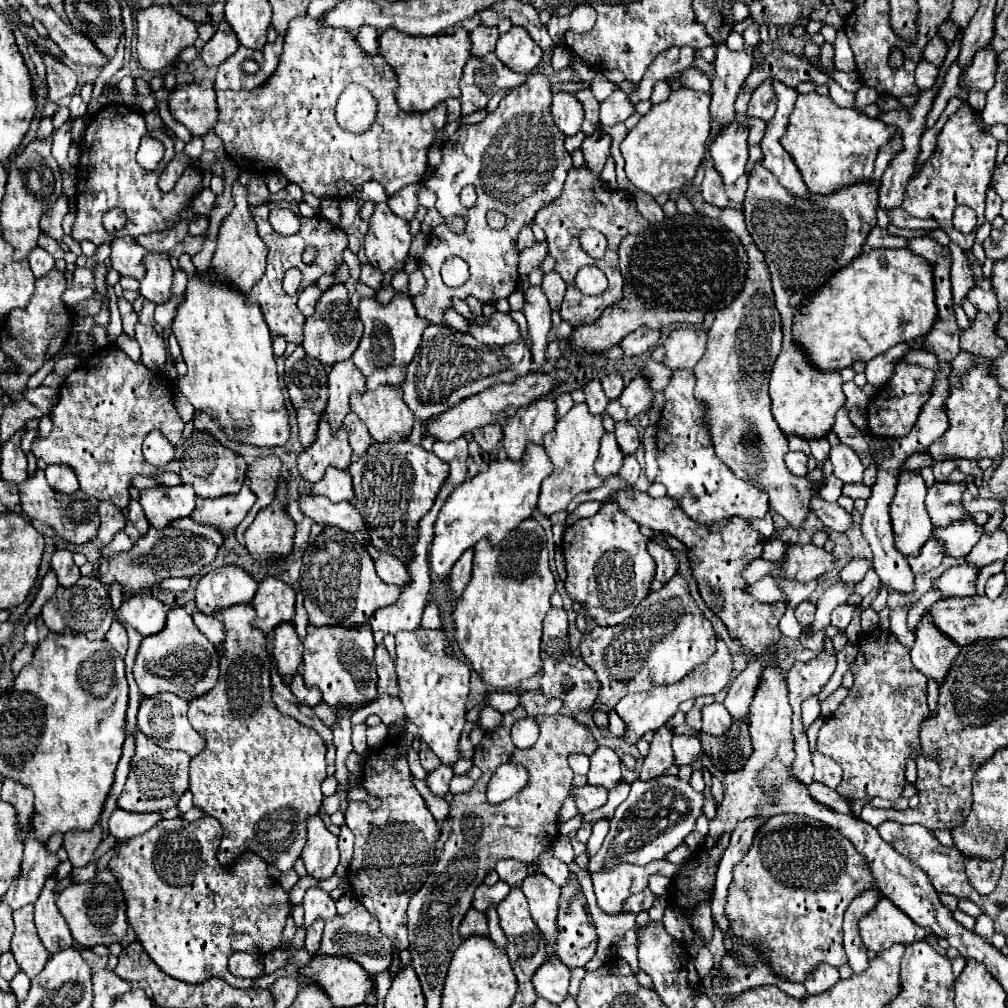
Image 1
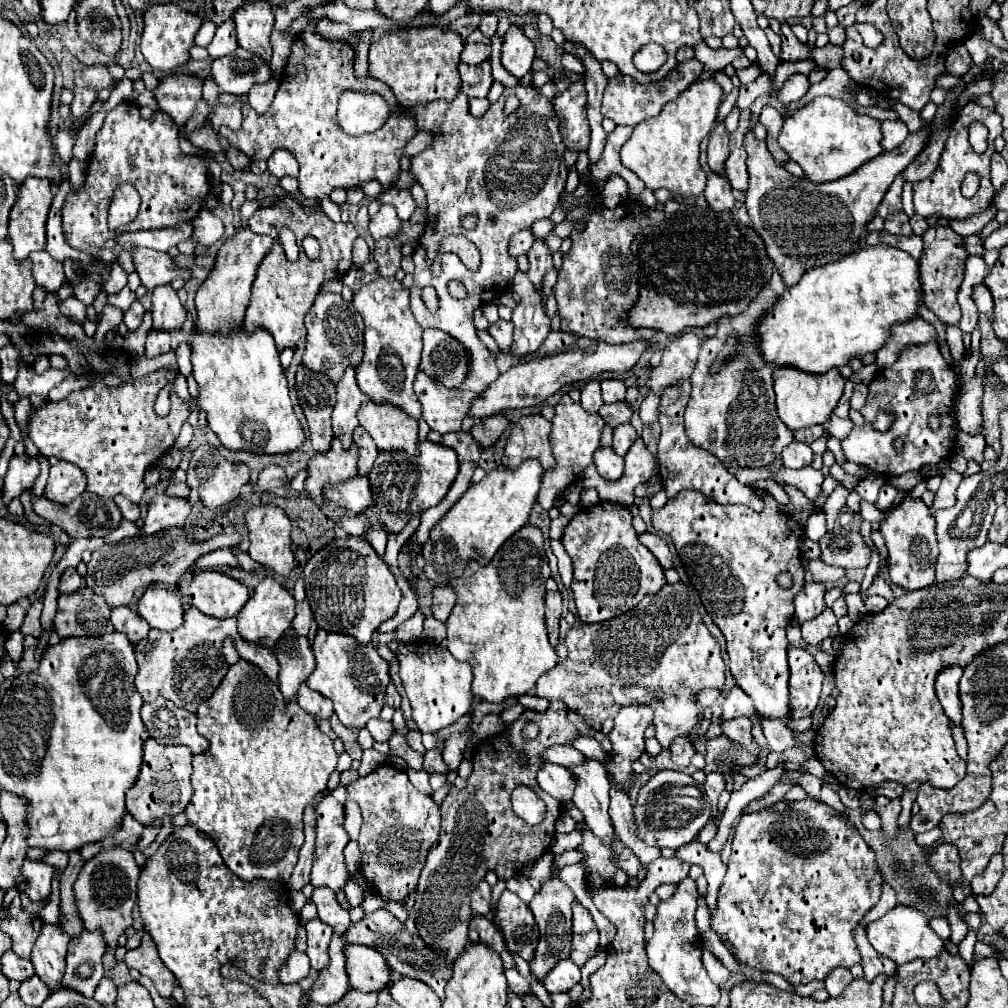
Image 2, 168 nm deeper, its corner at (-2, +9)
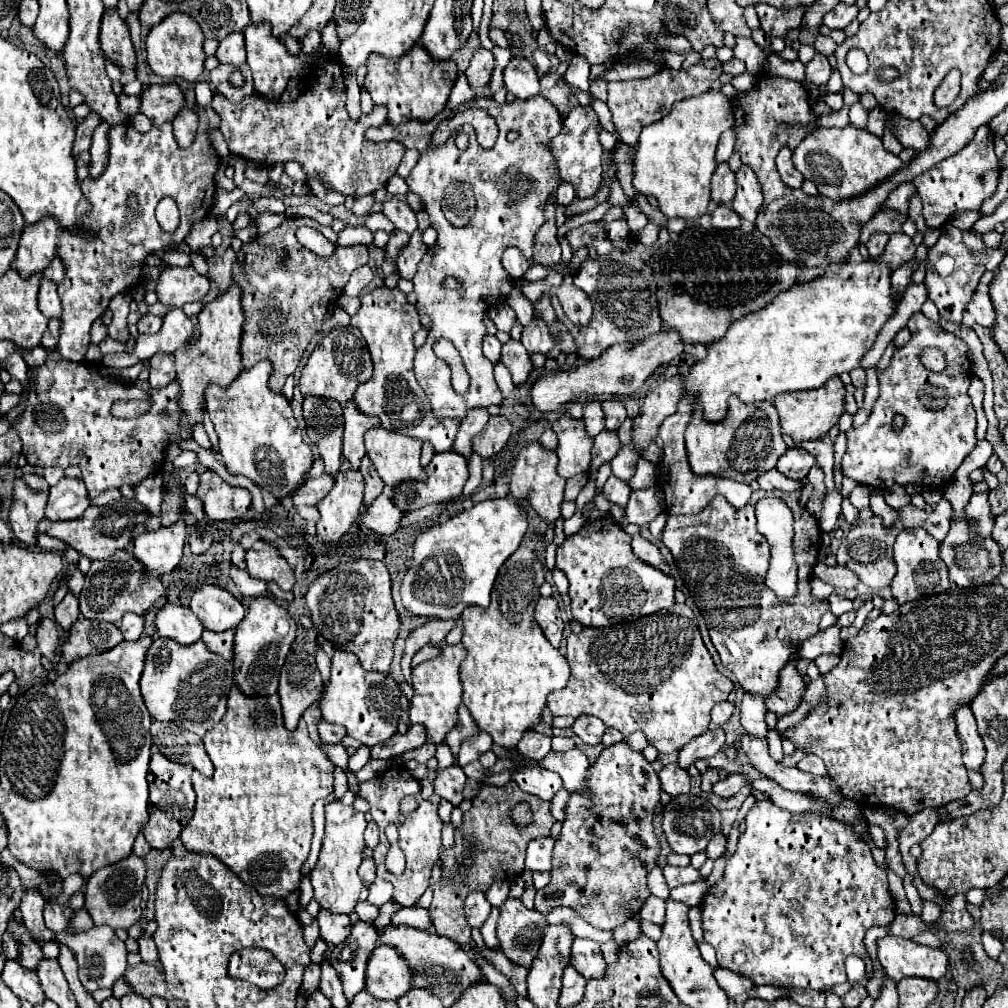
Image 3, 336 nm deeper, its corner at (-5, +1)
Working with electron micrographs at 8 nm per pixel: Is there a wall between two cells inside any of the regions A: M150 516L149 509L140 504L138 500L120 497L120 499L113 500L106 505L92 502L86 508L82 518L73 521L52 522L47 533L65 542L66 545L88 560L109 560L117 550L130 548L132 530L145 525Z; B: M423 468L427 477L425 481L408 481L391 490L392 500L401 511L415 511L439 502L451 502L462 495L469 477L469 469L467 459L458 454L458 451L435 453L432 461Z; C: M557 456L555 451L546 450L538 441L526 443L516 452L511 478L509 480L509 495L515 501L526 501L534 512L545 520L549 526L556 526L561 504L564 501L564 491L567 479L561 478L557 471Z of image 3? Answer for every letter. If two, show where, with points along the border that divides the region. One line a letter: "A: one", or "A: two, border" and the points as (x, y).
A: one
B: one
C: one

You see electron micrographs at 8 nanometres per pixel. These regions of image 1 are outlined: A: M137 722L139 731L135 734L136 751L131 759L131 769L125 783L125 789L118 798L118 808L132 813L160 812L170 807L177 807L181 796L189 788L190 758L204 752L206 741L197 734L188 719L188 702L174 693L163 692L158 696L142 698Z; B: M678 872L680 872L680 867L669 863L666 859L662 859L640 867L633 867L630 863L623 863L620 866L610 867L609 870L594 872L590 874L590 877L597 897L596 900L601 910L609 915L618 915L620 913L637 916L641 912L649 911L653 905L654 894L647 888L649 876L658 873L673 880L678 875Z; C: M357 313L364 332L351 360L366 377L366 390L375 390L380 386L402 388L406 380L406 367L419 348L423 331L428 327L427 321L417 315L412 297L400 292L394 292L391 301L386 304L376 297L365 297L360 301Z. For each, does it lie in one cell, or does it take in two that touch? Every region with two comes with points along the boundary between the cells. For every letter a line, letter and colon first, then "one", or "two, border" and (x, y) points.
A: two, border (138, 732), (163, 748), (183, 750), (190, 757)
B: two, border (646, 888), (631, 894), (623, 902), (620, 912)
C: one

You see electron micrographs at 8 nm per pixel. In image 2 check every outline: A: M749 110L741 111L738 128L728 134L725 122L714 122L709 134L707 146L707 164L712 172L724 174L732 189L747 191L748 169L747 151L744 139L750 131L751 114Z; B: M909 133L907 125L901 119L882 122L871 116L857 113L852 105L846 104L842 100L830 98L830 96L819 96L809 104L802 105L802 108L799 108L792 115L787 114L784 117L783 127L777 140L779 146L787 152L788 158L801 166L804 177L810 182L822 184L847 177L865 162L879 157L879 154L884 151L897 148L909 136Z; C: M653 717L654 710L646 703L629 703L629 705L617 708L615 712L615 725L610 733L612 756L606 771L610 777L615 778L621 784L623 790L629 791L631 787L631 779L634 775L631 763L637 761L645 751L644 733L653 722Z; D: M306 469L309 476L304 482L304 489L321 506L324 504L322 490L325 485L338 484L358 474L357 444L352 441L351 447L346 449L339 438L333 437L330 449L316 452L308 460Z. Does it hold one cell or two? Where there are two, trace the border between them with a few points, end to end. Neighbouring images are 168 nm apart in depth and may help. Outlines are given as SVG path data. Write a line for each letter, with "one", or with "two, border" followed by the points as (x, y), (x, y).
A: two, border (730, 135), (728, 143), (729, 152), (723, 164), (723, 173)
B: two, border (881, 121), (880, 145), (883, 151)
C: one
D: one

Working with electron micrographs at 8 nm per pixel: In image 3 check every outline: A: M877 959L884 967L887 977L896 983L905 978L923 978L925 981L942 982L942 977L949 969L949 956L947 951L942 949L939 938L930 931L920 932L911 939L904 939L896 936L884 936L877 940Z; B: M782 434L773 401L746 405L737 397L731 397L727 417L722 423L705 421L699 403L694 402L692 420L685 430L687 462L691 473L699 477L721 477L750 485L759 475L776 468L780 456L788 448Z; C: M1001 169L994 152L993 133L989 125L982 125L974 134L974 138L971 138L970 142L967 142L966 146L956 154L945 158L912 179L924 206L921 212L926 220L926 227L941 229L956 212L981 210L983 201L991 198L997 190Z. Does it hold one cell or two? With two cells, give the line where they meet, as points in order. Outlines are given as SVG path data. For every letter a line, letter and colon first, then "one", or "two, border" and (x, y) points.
A: two, border (911, 939), (919, 944), (933, 947), (939, 946)
B: one
C: one

